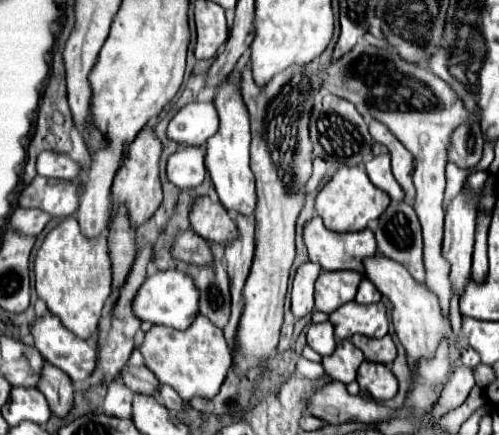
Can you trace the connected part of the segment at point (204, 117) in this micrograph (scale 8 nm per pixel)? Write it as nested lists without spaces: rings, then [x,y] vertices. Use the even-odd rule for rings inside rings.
[[[212,103],[184,105],[168,125],[168,139],[180,145],[204,145],[218,131],[218,113]]]

